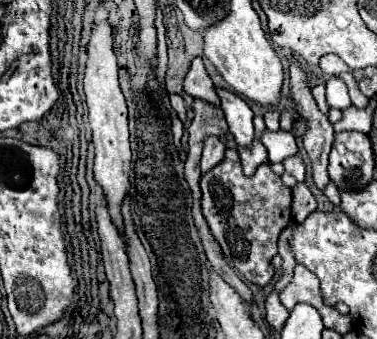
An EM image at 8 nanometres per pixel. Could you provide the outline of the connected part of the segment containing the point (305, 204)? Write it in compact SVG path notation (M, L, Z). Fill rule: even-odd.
M296 184L292 188L292 216L296 222L304 222L308 218L308 214L316 212L318 202L314 198L314 194L310 192L310 188L306 184Z

